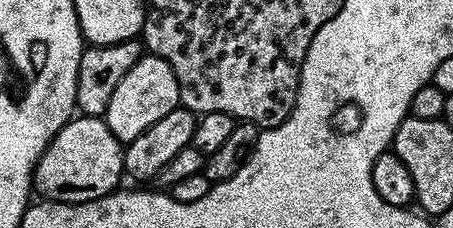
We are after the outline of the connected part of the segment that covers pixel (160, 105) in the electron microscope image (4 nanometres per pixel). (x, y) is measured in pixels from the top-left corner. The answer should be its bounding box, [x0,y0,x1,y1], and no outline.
[103,53,180,145]

